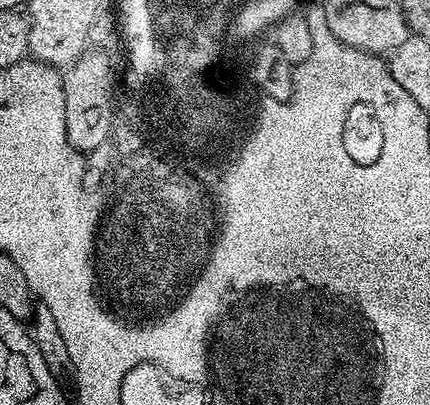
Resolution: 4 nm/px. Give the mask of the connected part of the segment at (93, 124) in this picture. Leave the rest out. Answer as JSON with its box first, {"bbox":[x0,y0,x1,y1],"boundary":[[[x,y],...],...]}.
{"bbox":[63,53,114,153],"boundary":[[[100,53],[85,55],[73,63],[63,76],[68,146],[76,148],[81,153],[95,152],[95,147],[107,144],[108,134],[114,122],[112,67],[102,56],[104,55]]]}

